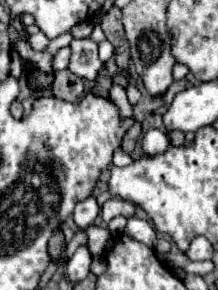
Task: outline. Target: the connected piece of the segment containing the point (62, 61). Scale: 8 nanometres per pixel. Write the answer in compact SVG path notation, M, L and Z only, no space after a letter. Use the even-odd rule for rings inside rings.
M62 47L54 53L54 71L60 71L60 69L66 69L68 67L68 61L70 61L70 47Z

